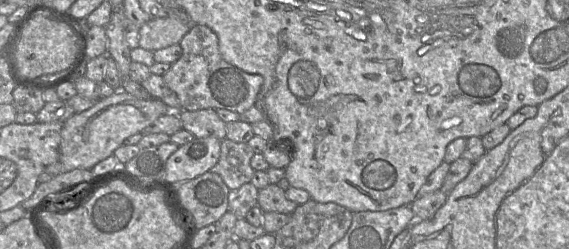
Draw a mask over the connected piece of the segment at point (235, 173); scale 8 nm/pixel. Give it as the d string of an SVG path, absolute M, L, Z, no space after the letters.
M228 138L221 141L218 162L210 171L218 174L230 190L251 182L255 170L250 161L254 155L247 143L234 142Z

